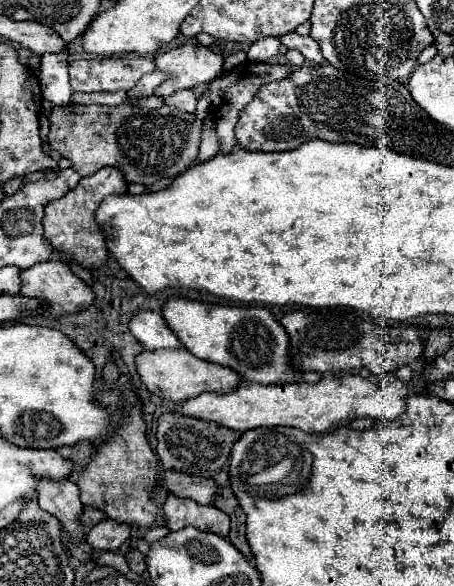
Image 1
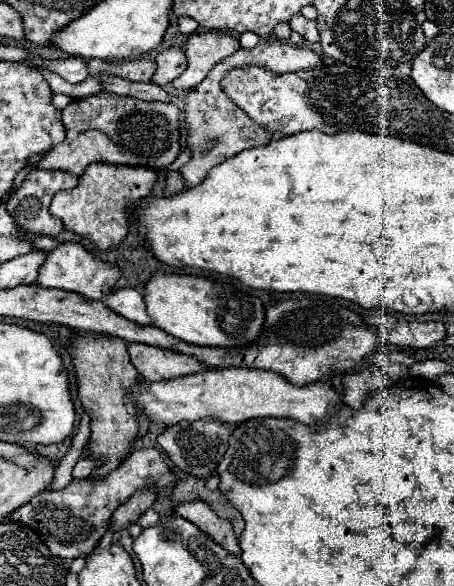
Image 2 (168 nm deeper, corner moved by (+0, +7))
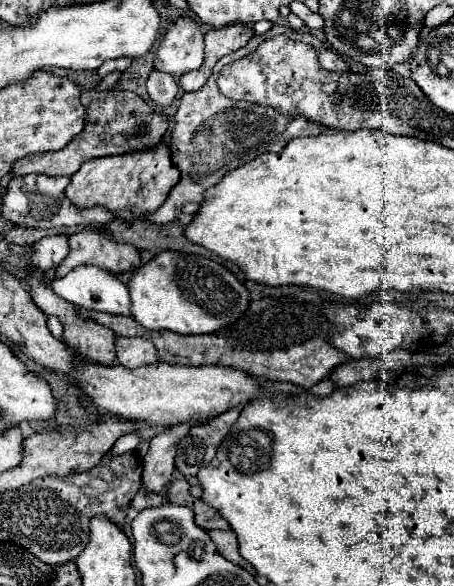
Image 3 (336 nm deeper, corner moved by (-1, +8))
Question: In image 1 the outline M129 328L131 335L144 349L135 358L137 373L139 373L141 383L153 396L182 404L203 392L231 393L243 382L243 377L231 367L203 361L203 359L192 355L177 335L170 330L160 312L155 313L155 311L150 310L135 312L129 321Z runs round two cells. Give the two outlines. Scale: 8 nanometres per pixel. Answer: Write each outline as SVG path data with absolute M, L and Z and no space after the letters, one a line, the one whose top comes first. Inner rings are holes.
M135 312L129 321L129 330L144 350L184 349L182 341L177 337L160 312Z
M186 348L184 349L156 349L143 350L135 358L135 367L139 373L141 383L146 389L160 398L171 400L178 404L188 401L203 392L228 394L235 391L238 385L243 382L243 377L231 367L225 367L203 361L192 355Z

